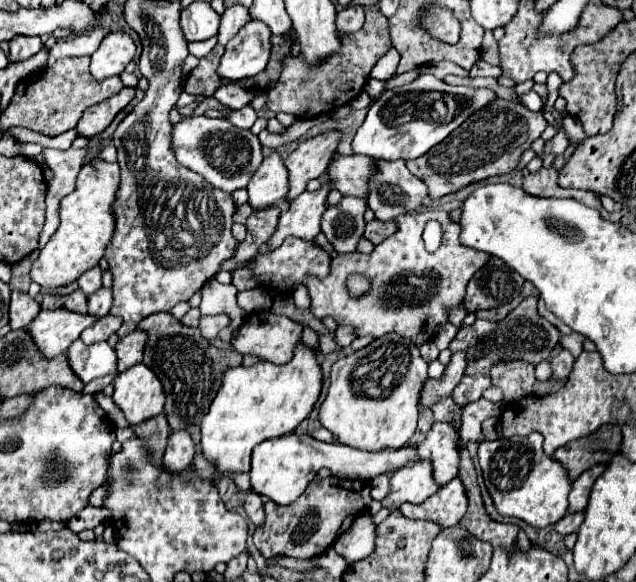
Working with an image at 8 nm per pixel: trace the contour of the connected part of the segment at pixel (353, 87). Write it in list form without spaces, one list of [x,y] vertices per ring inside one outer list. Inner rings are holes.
[[[368,12],[366,22],[358,32],[354,34],[340,32],[340,42],[342,42],[340,50],[330,58],[320,60],[316,66],[308,66],[300,54],[282,58],[282,74],[276,86],[268,90],[266,108],[276,114],[286,112],[298,118],[314,118],[340,106],[346,106],[360,94],[378,58],[382,58],[392,48],[388,18],[382,16],[382,12]]]

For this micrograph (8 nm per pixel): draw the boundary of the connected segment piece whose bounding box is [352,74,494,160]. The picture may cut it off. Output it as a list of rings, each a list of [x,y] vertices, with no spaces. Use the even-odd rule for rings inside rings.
[[[422,74],[412,84],[386,90],[370,106],[366,120],[358,128],[352,148],[354,154],[364,154],[384,160],[412,160],[440,144],[454,128],[458,128],[470,114],[486,106],[494,98],[492,90],[450,86],[436,76]]]

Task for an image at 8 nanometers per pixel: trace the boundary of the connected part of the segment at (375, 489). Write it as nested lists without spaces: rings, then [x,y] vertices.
[[[382,474],[382,476],[378,476],[378,478],[372,482],[372,490],[370,490],[372,500],[382,500],[382,498],[388,494],[388,490],[390,490],[388,482],[390,482],[390,476],[388,476],[388,474]]]

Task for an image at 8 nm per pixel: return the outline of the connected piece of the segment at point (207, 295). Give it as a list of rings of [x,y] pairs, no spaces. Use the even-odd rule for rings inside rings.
[[[210,280],[210,282],[202,288],[200,312],[202,312],[202,314],[228,314],[228,318],[232,321],[230,326],[219,333],[219,338],[226,343],[232,339],[233,331],[244,322],[244,320],[242,320],[244,310],[238,308],[238,304],[236,304],[236,294],[238,294],[238,290],[236,290],[232,284],[224,286],[224,284],[216,282],[216,280]]]

